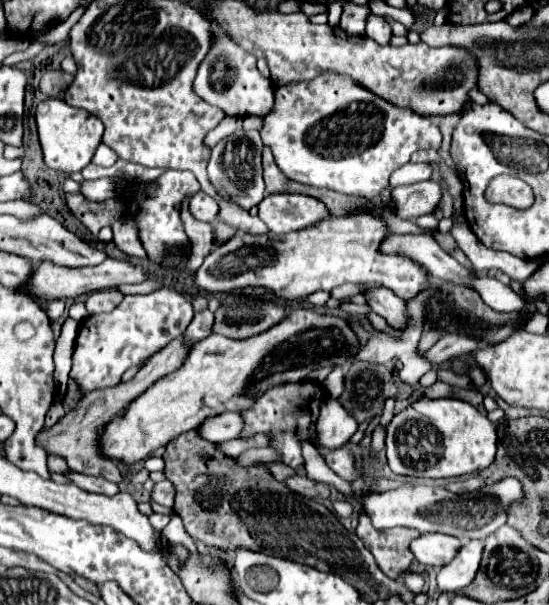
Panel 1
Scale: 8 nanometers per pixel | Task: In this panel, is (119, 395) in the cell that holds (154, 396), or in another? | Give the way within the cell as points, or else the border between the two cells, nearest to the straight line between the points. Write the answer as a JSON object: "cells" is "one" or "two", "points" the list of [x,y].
{"cells":"two","points":[[111,422],[115,417],[123,415],[129,403],[132,403],[138,396],[141,396],[150,386],[153,386],[153,383],[171,374]]}

